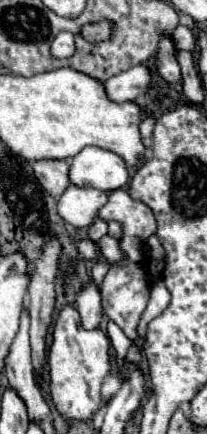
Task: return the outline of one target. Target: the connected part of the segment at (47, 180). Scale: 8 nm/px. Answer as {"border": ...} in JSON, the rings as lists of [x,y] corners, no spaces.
{"border":[[[39,160],[33,162],[33,172],[37,182],[53,196],[59,198],[65,188],[69,188],[69,164],[65,160]]]}

